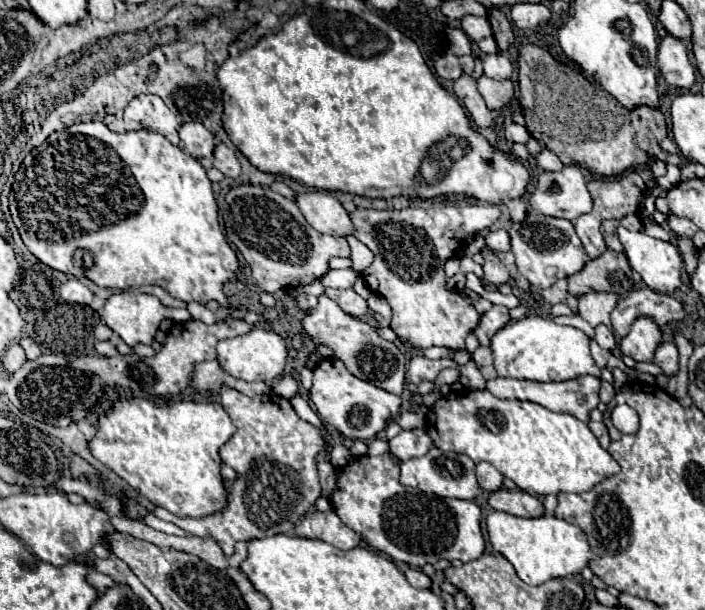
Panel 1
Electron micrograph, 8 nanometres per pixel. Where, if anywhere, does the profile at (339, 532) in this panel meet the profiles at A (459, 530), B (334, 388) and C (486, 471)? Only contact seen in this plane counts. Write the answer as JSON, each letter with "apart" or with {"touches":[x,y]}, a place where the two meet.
{"A":{"touches":[348,525]},"B":"apart","C":"apart"}

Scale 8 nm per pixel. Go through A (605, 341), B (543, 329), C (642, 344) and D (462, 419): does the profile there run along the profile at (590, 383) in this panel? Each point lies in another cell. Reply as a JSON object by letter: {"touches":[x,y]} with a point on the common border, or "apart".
{"A":"apart","B":{"touches":[548,381]},"C":"apart","D":{"touches":[536,403]}}

